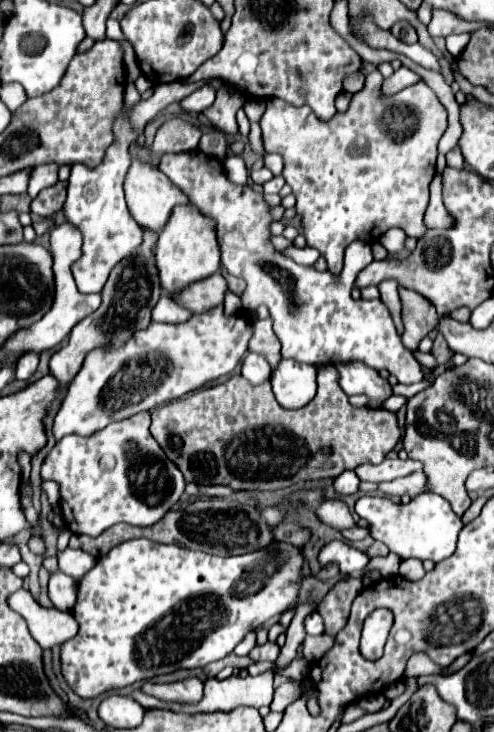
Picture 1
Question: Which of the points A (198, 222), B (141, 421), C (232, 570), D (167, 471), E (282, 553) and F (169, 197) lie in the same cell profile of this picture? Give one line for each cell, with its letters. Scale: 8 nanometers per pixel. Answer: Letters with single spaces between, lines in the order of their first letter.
A
B D
C E
F

